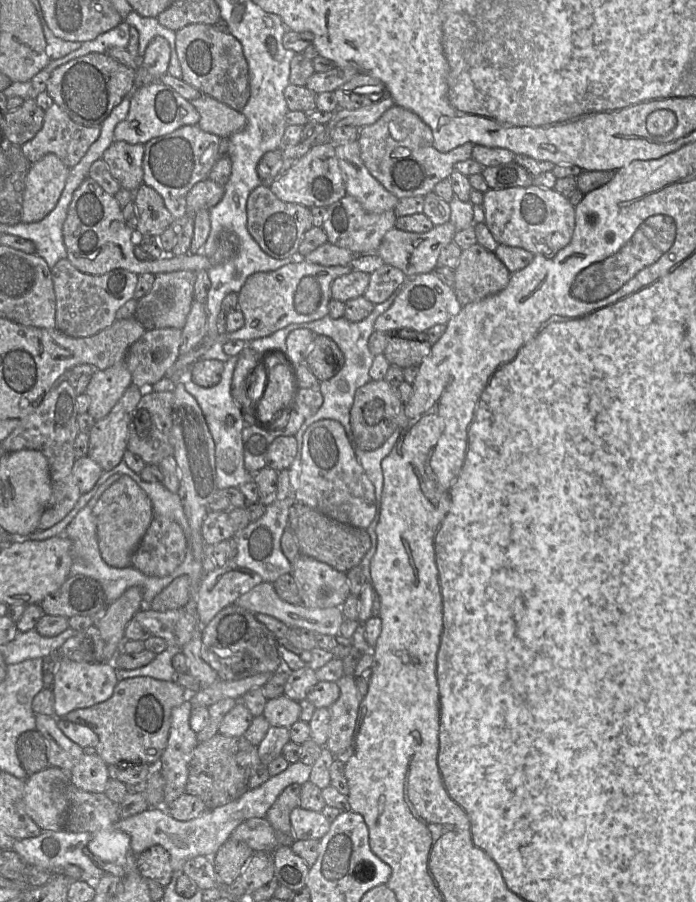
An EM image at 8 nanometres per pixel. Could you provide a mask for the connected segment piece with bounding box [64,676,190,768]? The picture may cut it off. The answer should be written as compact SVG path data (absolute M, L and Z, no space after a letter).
M137 676L119 680L109 699L91 707L70 711L64 717L68 721L86 726L98 737L98 743L92 750L107 765L120 762L142 763L156 766L165 750L171 725L171 712L173 708L188 700L190 694L173 681L154 679L148 676Z

